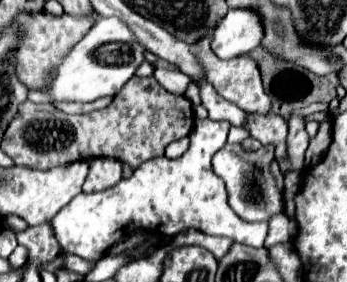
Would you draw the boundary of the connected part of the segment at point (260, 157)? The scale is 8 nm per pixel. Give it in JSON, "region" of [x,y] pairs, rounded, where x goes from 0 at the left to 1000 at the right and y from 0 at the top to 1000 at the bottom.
{"region":[[[651,507],[611,564],[617,606],[651,642],[657,670],[657,727],[697,784],[767,784],[790,755],[813,755],[813,677],[795,670],[790,635],[744,635],[738,621],[772,592],[772,578],[790,564],[790,507],[755,514],[732,543],[709,543],[697,514],[663,514]]]}

